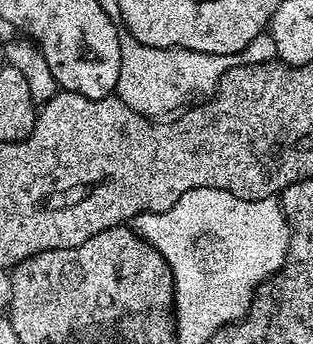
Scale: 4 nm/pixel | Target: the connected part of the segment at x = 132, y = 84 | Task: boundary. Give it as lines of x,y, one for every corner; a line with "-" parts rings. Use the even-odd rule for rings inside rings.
124,26
119,27
118,37
122,53
116,94
129,108
151,118
169,117
199,98
209,97
218,89
220,78
224,78
228,70
250,64
269,64
275,59
274,43
269,34
252,38
237,56
204,54
183,48
153,48
140,43

